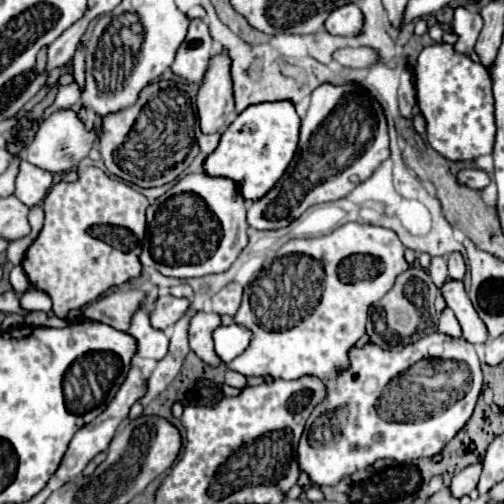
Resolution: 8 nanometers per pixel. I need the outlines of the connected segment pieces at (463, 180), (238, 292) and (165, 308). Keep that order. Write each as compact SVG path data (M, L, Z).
M460 170L456 174L456 180L458 180L458 184L464 184L464 186L474 188L474 190L482 190L484 186L490 184L488 174L482 170Z
M232 282L228 286L224 286L214 298L212 298L212 310L222 316L222 314L228 314L228 316L234 316L238 306L240 306L240 300L242 300L242 286Z
M170 294L160 296L156 302L156 310L150 314L150 322L154 328L164 330L178 322L186 314L188 306L190 306L188 298L174 298Z

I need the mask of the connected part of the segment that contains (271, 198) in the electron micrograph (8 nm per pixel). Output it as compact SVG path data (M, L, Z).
M356 82L320 84L300 126L300 152L278 184L260 200L248 204L248 224L258 230L288 226L306 208L346 198L390 156L388 124L382 106Z

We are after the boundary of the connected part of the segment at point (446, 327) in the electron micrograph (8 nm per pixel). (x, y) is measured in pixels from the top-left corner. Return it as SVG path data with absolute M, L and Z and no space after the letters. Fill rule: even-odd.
M444 308L444 310L442 310L442 314L440 314L440 322L438 322L438 330L440 330L442 334L452 336L452 338L462 336L460 324L458 324L458 320L456 320L456 316L454 316L454 312L452 312L450 308Z

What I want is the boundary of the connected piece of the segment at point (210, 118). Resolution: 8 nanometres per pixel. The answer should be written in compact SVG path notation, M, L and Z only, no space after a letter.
M220 52L212 58L196 98L198 122L204 134L222 134L234 116L234 94L230 82L230 58Z

